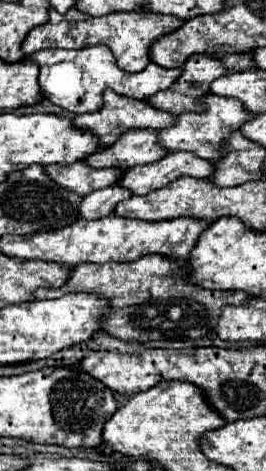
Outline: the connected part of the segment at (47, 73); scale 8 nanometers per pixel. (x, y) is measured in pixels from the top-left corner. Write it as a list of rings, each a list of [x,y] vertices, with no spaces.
[[[94,45],[94,47],[84,47],[84,49],[44,49],[44,51],[36,51],[28,57],[24,57],[24,59],[38,63],[42,95],[48,101],[52,101],[54,105],[58,105],[66,111],[72,111],[76,115],[98,111],[102,107],[104,89],[112,89],[124,97],[148,99],[150,95],[170,87],[174,83],[174,79],[178,79],[178,75],[182,73],[180,69],[166,69],[166,67],[158,67],[154,63],[148,63],[148,67],[140,73],[122,71],[116,65],[116,59],[110,53],[110,49],[106,49],[104,45]]]

